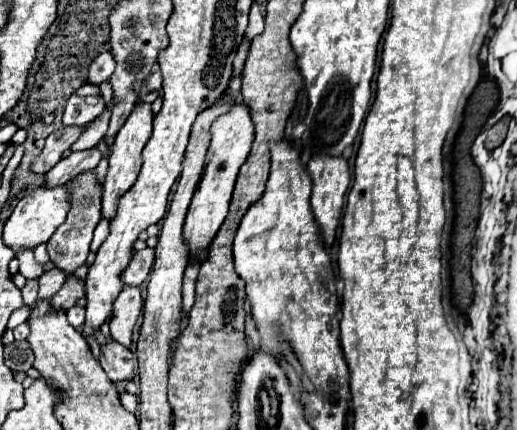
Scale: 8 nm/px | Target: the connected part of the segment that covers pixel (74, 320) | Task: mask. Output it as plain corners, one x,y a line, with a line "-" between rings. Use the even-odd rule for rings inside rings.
75,305
67,311
67,319
69,323
75,327
75,329
81,329
83,323
85,323
85,309
81,305

